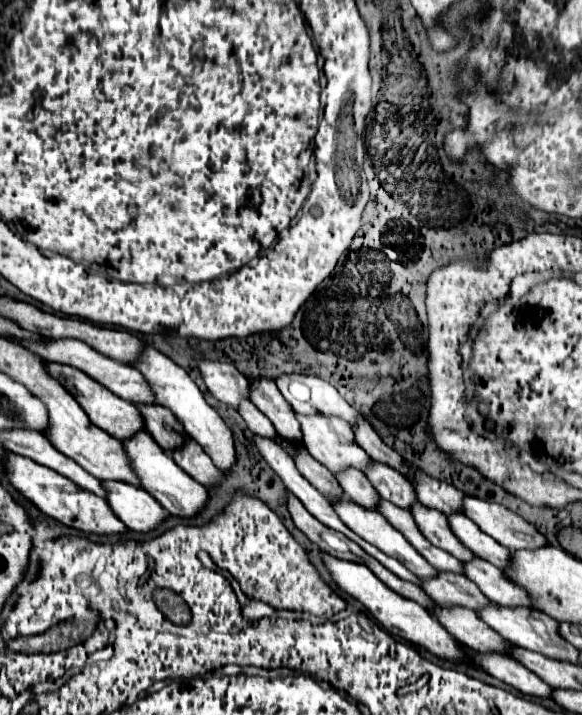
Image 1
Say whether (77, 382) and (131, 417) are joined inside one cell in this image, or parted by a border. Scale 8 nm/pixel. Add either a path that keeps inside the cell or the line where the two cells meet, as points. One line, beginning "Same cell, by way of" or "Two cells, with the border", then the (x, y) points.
Same cell, by way of (125, 414)

